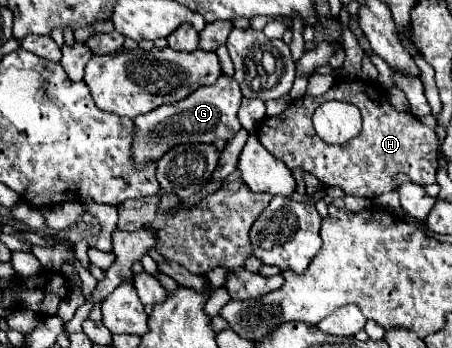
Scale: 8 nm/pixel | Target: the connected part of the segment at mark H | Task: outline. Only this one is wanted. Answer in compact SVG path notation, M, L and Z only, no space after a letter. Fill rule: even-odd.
M340 77L332 89L320 97L304 95L294 99L284 113L276 117L266 117L258 129L258 141L280 161L286 163L290 171L300 169L302 173L312 173L326 187L340 187L346 195L374 199L382 193L396 189L394 175L404 173L418 185L436 183L436 131L422 125L414 115L396 111L388 103L388 91L372 81ZM324 101L344 101L364 107L364 129L342 145L328 145L320 141L312 127L312 113Z

